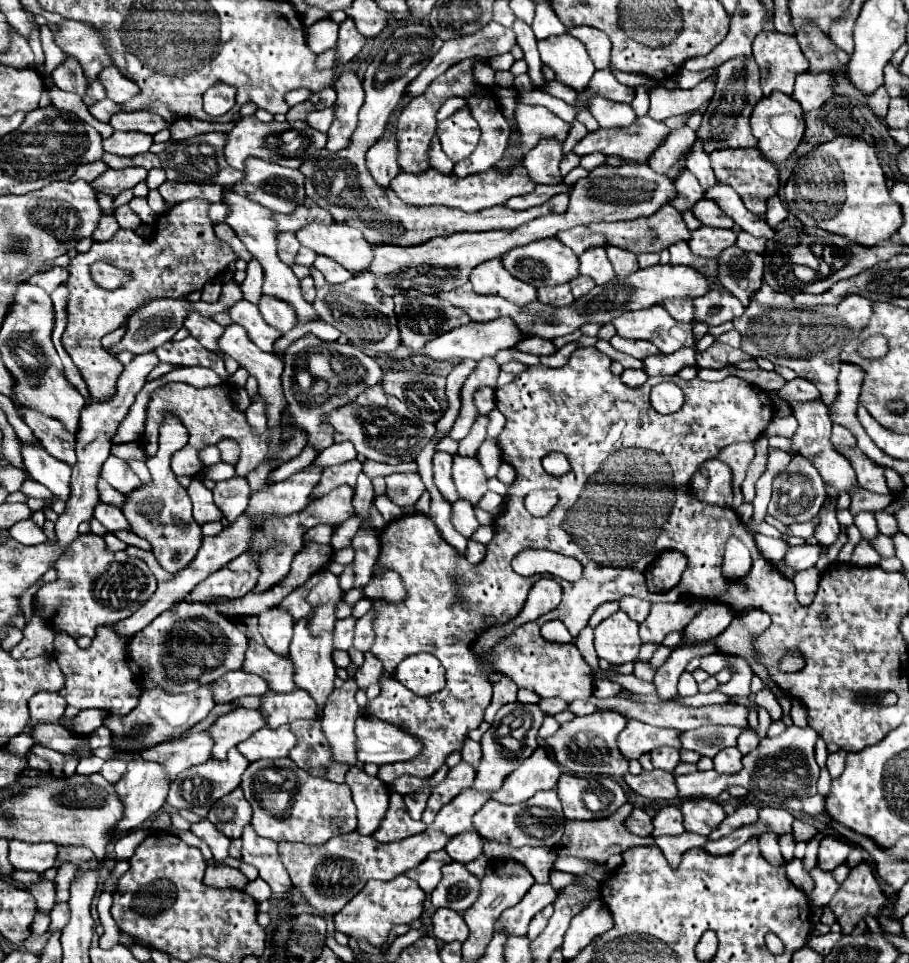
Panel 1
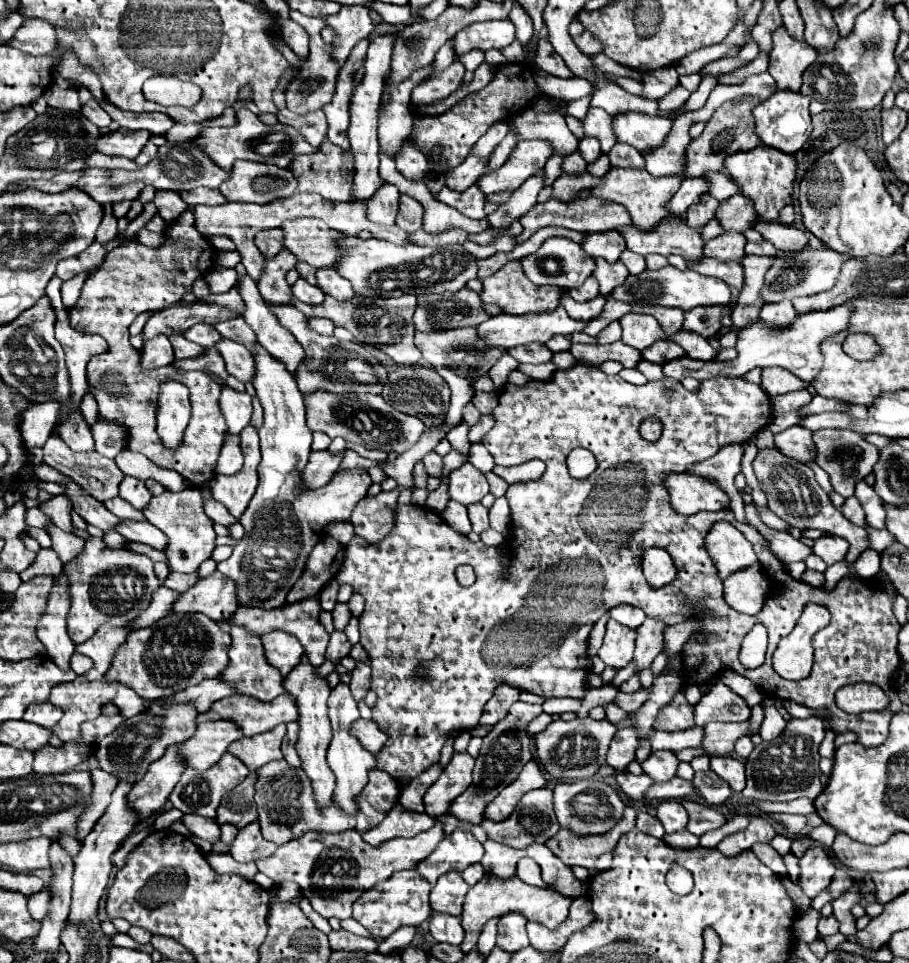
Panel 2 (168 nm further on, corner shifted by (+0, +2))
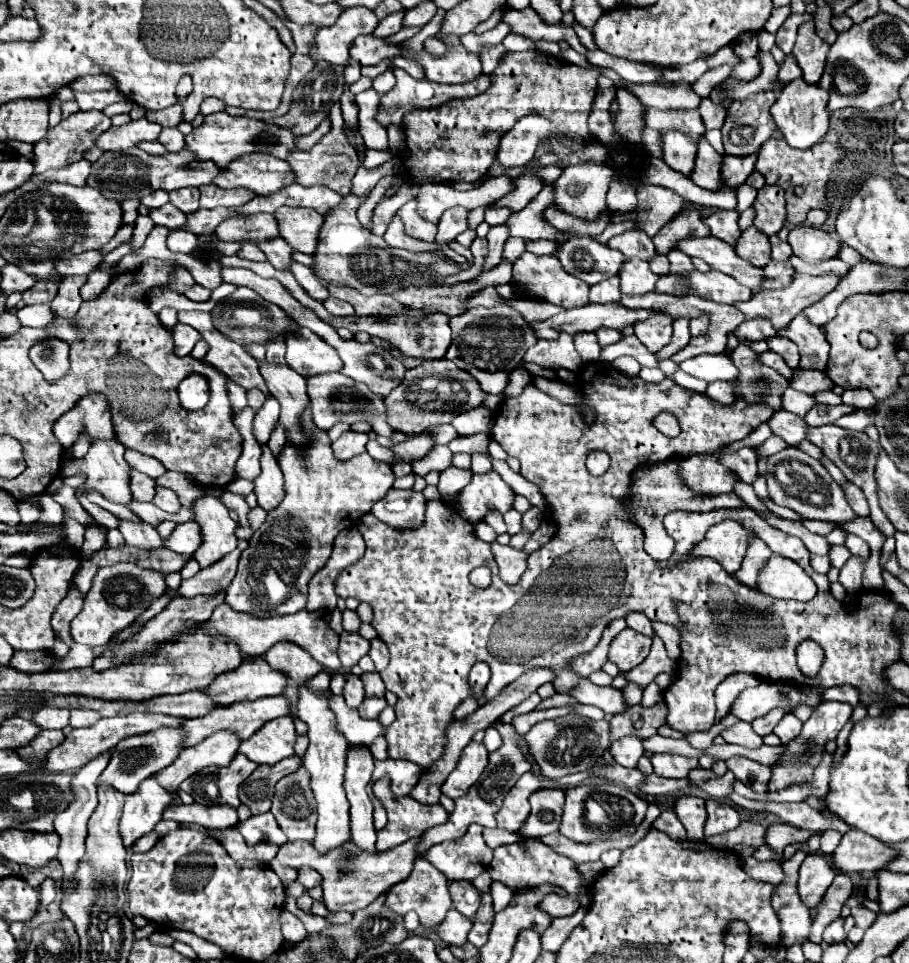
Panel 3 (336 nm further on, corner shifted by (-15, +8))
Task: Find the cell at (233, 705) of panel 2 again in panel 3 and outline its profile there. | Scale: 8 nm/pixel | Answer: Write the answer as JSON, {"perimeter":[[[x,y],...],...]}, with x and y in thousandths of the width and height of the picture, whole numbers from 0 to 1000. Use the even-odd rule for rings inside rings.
{"perimeter":[[[306,722],[306,724],[290,724],[290,726],[282,726],[282,728],[262,728],[262,730],[255,730],[251,734],[238,734],[238,738],[231,738],[229,742],[224,745],[216,745],[216,747],[207,747],[202,749],[202,757],[207,759],[207,772],[202,776],[209,776],[209,774],[216,774],[220,772],[222,767],[227,767],[229,763],[242,759],[242,757],[255,757],[260,759],[266,767],[273,767],[277,765],[290,751],[304,747],[304,745],[310,745],[310,742],[321,742],[321,736],[319,736],[319,730],[312,722]]]}

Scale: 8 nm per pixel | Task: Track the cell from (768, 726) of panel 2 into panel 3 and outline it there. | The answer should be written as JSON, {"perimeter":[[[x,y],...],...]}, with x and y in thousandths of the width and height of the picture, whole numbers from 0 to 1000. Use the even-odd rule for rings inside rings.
{"perimeter":[[[865,740],[858,751],[851,755],[851,761],[858,765],[860,772],[867,772],[871,769],[873,763],[880,763],[880,757],[882,757],[882,749],[876,747],[871,740]]]}

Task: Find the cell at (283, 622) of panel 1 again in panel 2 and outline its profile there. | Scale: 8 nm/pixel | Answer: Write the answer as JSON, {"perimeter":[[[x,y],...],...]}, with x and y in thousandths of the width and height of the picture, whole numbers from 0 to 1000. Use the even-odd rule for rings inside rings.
{"perimeter":[[[311,655],[294,657],[287,661],[287,670],[296,691],[307,695],[311,703],[316,703],[325,695],[325,691],[331,688],[333,674],[329,666],[318,657],[311,657]]]}

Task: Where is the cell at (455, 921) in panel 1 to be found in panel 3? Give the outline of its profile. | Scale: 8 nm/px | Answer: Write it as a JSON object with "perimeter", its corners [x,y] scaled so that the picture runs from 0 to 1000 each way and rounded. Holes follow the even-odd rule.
{"perimeter":[[[495,944],[491,954],[482,963],[482,971],[493,981],[508,981],[513,979],[517,965],[519,965],[519,956],[508,948],[504,948],[502,944]]]}

